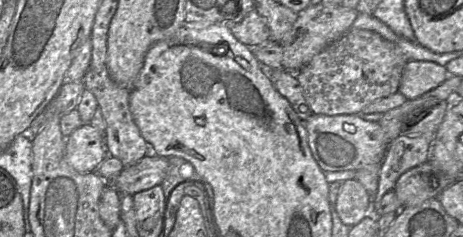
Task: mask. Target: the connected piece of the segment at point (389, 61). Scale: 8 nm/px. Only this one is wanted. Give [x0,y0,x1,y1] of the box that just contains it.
[296,27,408,115]

